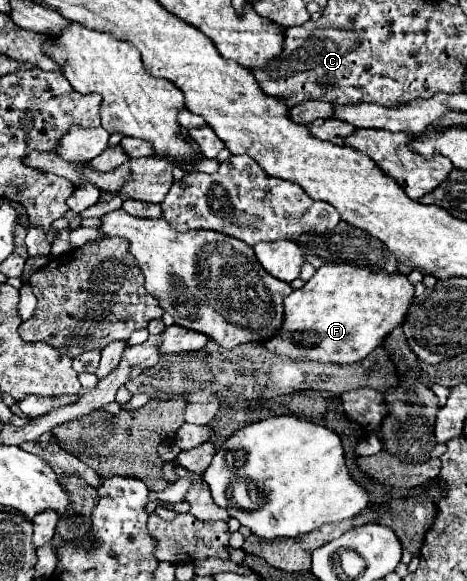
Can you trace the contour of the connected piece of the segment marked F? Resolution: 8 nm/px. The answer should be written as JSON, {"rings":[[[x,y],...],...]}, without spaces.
{"rings":[[[349,263],[323,265],[317,269],[313,279],[305,287],[295,289],[285,297],[285,321],[279,335],[271,343],[263,343],[269,351],[287,355],[293,359],[311,359],[319,363],[357,363],[373,353],[383,339],[405,321],[405,313],[413,301],[413,283],[401,273],[373,273],[369,269],[359,269]]]}

